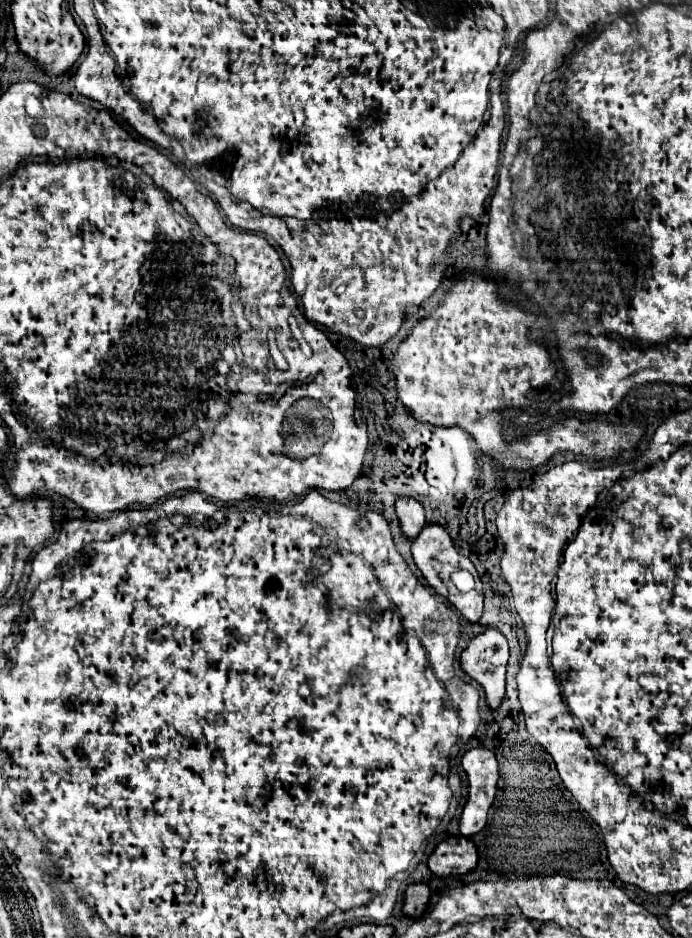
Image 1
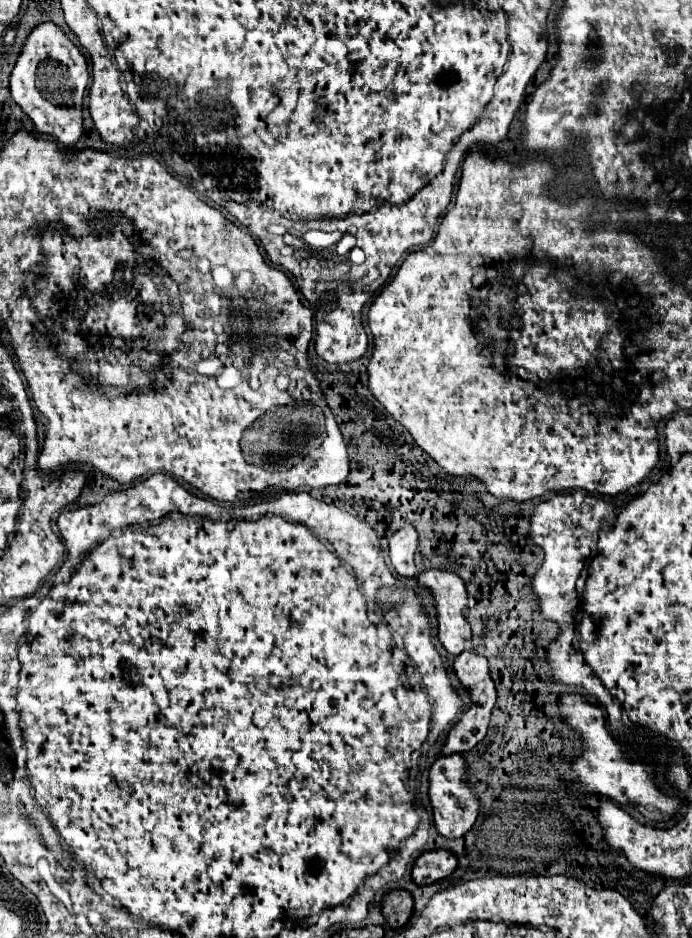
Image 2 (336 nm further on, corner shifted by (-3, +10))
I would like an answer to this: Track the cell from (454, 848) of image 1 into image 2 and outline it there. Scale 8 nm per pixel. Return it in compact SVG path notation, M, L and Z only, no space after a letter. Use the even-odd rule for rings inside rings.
M431 850L421 854L411 870L411 880L417 886L433 884L441 878L447 878L457 866L457 858L447 850Z

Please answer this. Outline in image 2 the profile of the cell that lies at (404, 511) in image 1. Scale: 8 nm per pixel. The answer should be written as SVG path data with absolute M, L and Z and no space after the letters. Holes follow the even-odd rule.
M405 524L389 540L391 566L397 570L399 576L403 576L403 578L417 576L417 568L413 562L415 550L417 550L417 532L415 532L415 528L411 528L411 524Z

